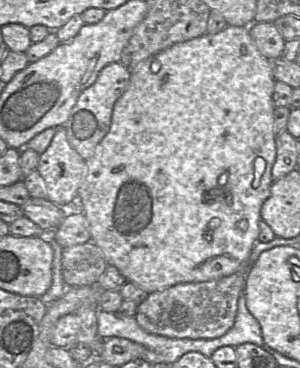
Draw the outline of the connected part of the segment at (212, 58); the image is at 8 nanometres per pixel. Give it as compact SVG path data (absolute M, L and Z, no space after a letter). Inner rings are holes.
M227 26L222 31L216 34L205 33L204 35L176 43L163 51L148 57L144 61L138 63L133 70L131 70L130 81L129 84L124 91L124 93L119 97L119 99L115 102L113 112L112 112L112 120L109 132L106 136L101 140L101 142L96 146L94 154L88 160L86 160L86 172L84 178L82 180L81 186L78 190L78 200L77 203L81 208L81 211L85 215L88 225L89 231L91 235L91 240L89 242L93 242L97 247L102 251L104 258L108 265L116 267L120 273L125 277L127 282L131 282L143 291L148 294L153 292L163 291L169 287L172 287L176 284L180 283L192 283L192 282L204 282L214 279L219 279L222 277L230 276L235 273L238 269L240 269L245 263L249 262L249 257L252 251L253 246L258 241L259 235L259 221L262 219L260 216L260 209L264 201L270 195L271 185L273 183L272 178L272 167L276 158L276 134L274 132L274 101L273 101L273 92L275 85L275 77L273 75L274 70L274 62L265 58L258 50L255 45L248 27L237 27L237 26ZM223 171L229 172L228 182L224 185L226 187L226 199L224 200L215 200L214 202L206 202L206 198L209 195L212 195L213 192L218 190L220 185L218 184L218 177Z

